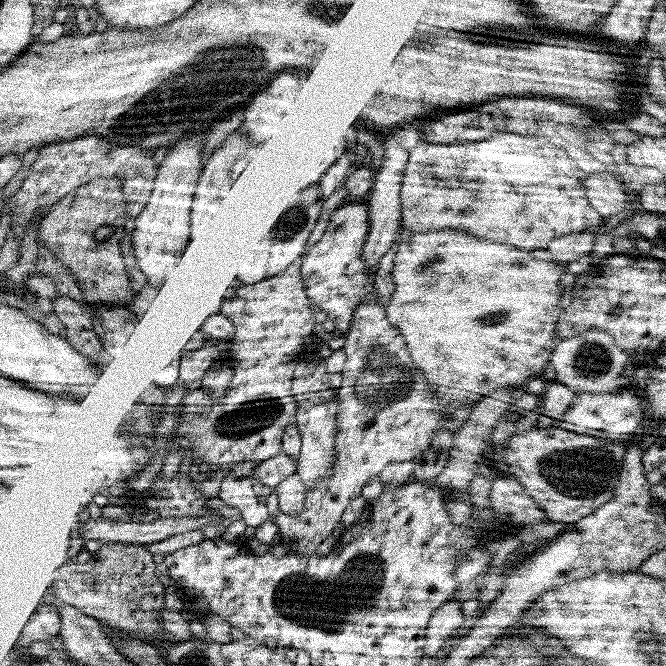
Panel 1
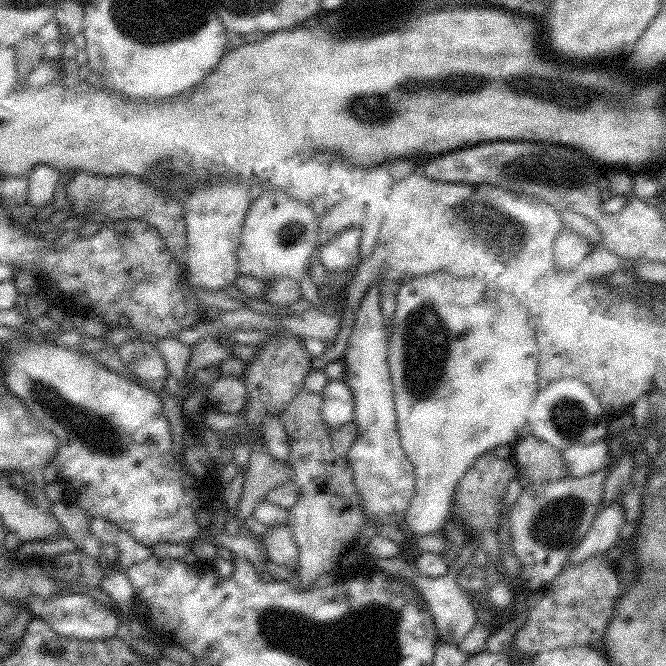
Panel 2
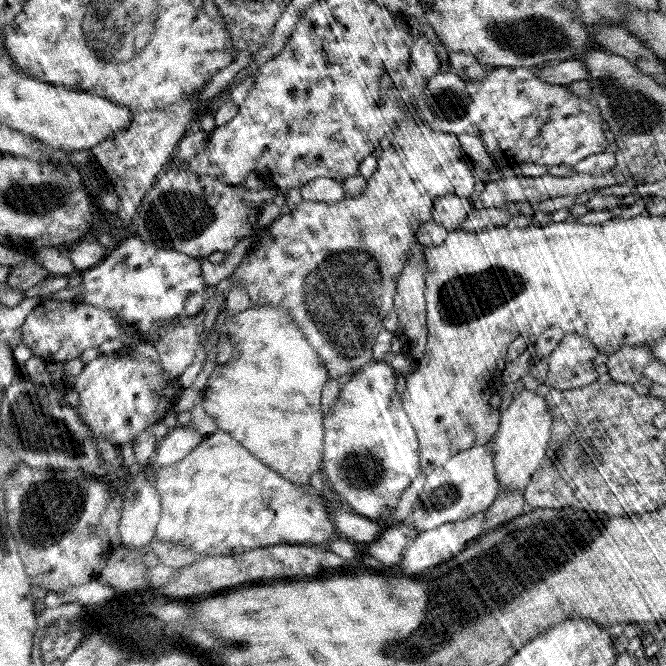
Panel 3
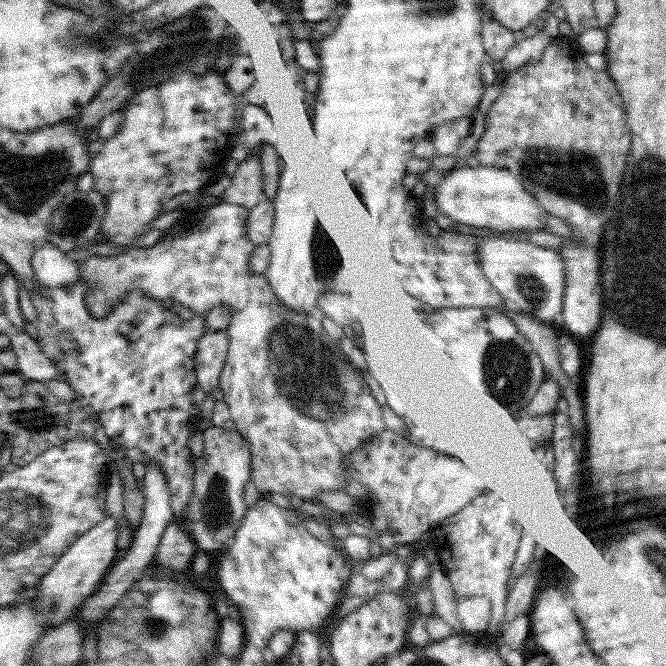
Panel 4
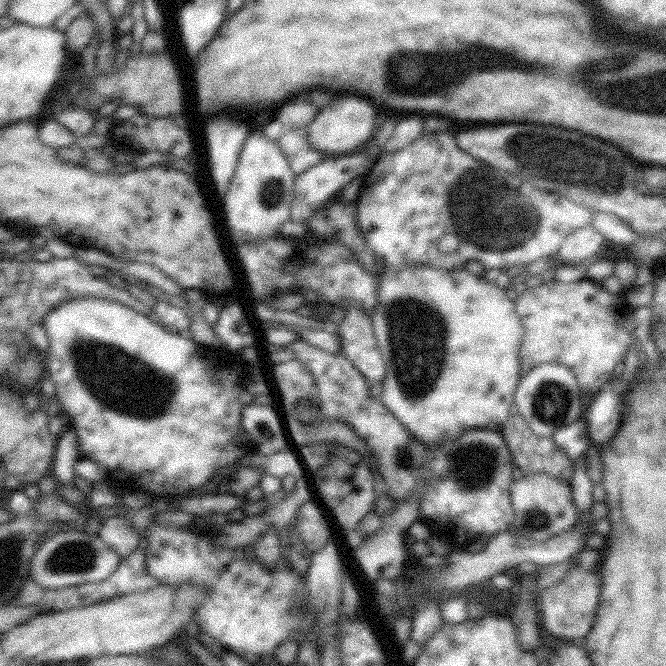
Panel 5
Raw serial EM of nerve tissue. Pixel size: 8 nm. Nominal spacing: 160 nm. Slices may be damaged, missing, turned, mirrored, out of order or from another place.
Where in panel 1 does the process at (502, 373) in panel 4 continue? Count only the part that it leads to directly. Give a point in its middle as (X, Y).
(336, 281)

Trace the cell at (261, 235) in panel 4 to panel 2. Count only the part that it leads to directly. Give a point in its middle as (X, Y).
(281, 548)

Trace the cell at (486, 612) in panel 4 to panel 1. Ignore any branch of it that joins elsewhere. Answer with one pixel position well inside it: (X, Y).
(606, 194)

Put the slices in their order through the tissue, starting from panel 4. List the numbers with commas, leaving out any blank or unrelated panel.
4, 3, 1, 2, 5

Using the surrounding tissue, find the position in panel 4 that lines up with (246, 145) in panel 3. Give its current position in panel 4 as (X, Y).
(166, 443)

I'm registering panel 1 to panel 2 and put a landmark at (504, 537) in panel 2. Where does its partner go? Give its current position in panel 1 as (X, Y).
(518, 479)

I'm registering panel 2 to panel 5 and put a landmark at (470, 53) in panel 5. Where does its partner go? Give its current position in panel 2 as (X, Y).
(436, 83)

